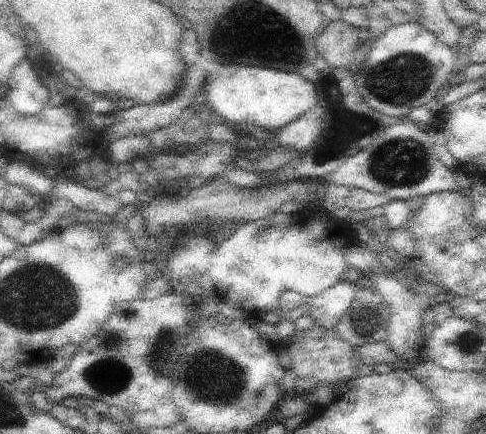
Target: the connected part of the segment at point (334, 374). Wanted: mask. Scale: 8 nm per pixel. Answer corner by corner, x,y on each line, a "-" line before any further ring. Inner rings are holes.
315,324
307,331
298,329
287,343
292,353
292,370
297,375
293,394
313,393
315,386
321,382
332,383
336,387
341,381
353,380
364,364
357,348
345,341
337,328
326,329

